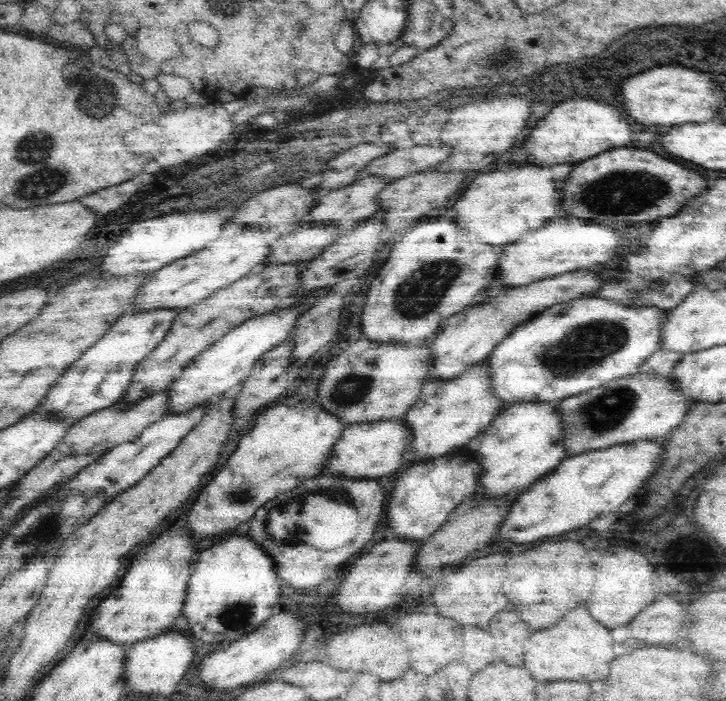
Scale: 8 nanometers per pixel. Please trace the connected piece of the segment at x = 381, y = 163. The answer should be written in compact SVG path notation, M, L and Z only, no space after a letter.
M438 143L436 145L414 145L407 149L394 148L388 154L375 158L364 170L363 176L378 176L392 182L410 174L422 172L440 165L454 149Z

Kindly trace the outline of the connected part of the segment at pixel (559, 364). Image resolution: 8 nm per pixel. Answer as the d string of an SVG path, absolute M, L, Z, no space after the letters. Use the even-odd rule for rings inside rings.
M600 296L578 298L576 302L562 302L560 306L550 306L544 312L536 316L533 320L524 322L516 327L486 358L484 362L488 371L490 371L490 385L494 389L494 395L502 398L503 404L510 405L514 403L537 403L537 402L558 402L563 398L568 398L587 390L598 388L607 382L615 381L619 378L631 377L640 373L640 366L646 362L648 356L660 350L660 336L662 336L662 324L666 320L666 311L656 306L624 306L616 301L608 300Z

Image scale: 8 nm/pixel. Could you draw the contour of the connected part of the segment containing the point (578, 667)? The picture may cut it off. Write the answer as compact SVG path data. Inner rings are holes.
M586 610L582 614L582 626L578 626L576 616L566 614L564 620L560 620L556 626L550 626L546 630L534 632L526 642L526 654L524 654L524 666L526 670L536 678L536 682L550 682L550 680L582 680L582 682L594 682L594 680L606 680L614 654L614 642L610 638L610 630L600 626L598 620L594 620Z

